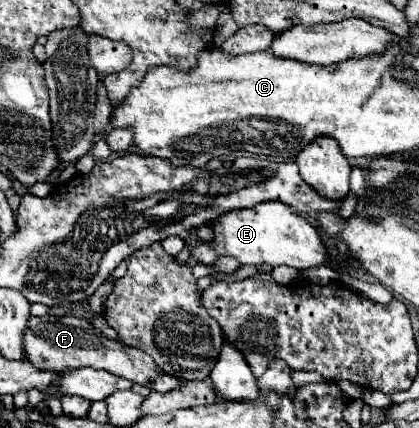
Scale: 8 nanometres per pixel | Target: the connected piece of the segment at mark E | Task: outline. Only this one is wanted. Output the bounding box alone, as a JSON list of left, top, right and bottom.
[187,201,341,271]

